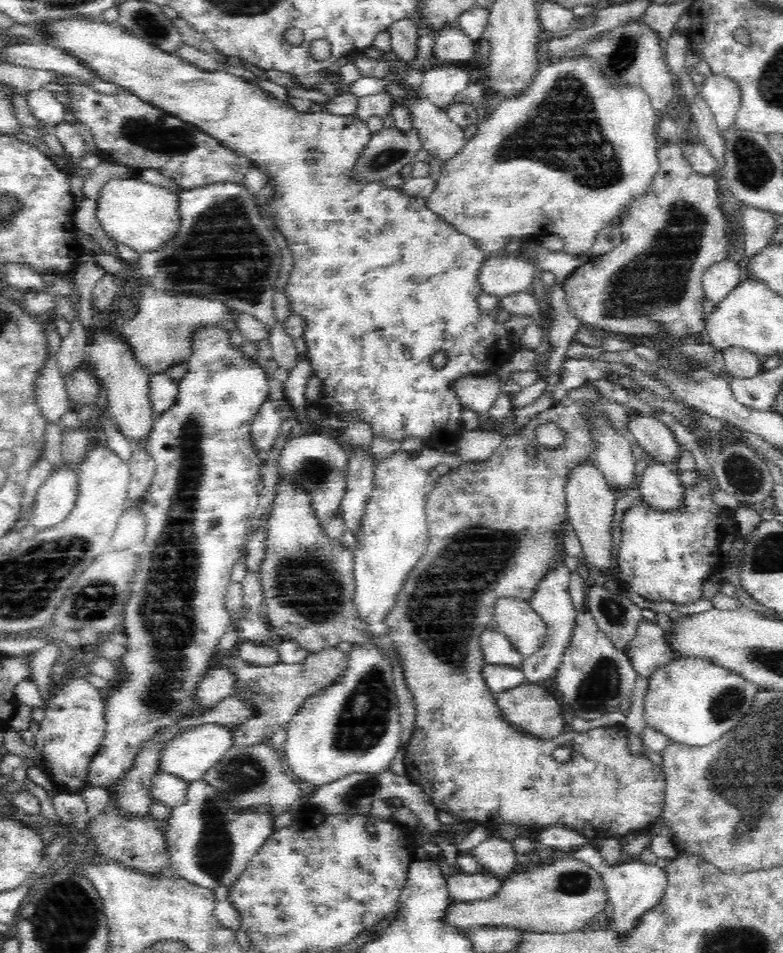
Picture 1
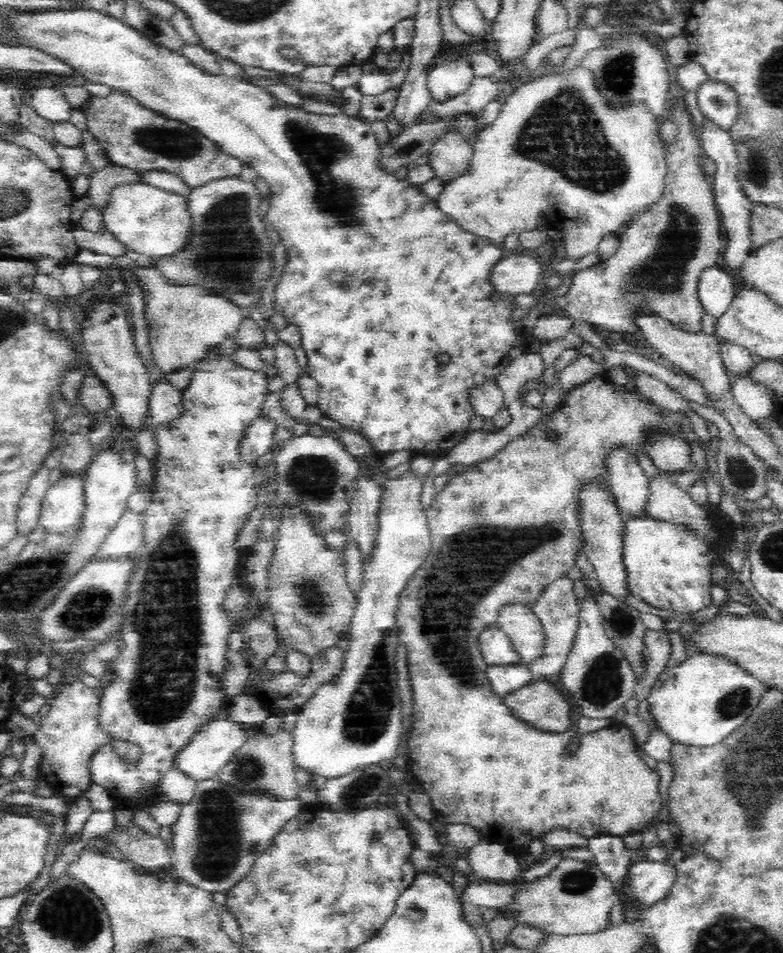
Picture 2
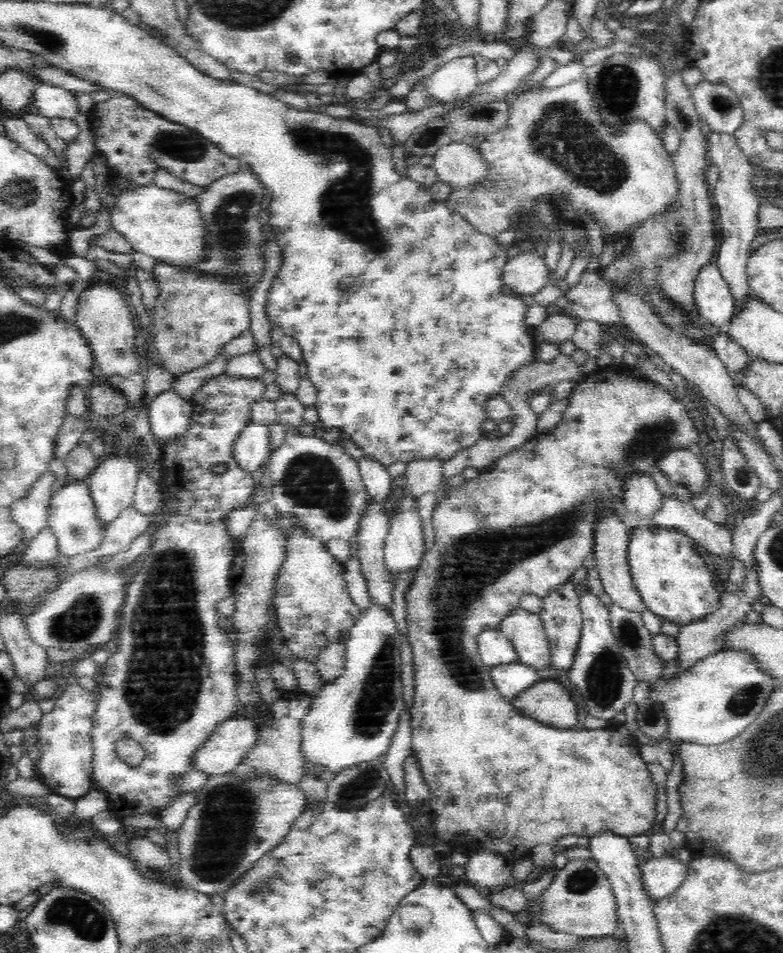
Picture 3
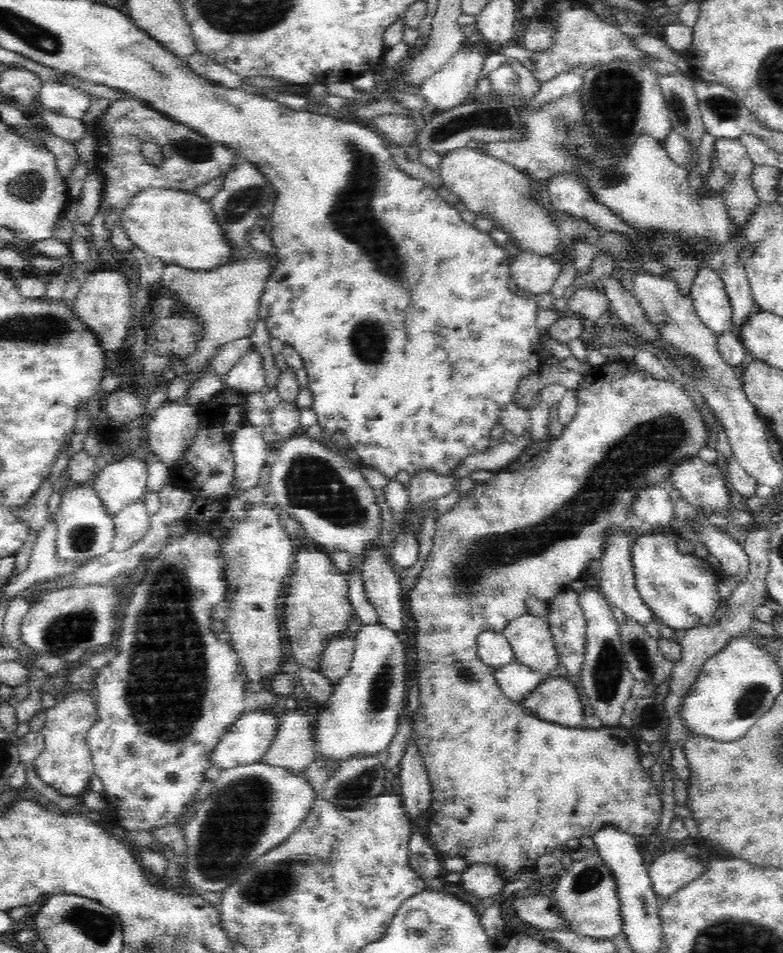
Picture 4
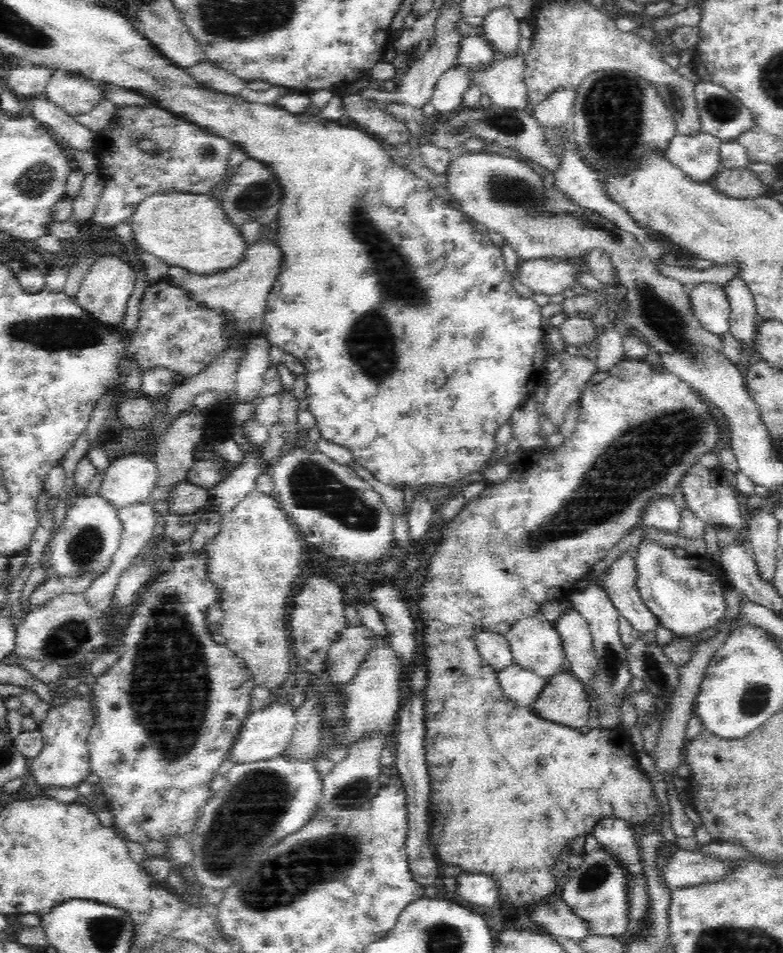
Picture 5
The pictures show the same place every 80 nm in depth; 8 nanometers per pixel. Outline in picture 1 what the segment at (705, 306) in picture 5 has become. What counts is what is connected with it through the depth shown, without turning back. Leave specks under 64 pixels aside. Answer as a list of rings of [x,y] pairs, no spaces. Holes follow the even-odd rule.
[[[730,257],[709,266],[708,270],[705,270],[702,276],[702,292],[704,293],[704,298],[710,300],[714,304],[714,308],[716,308],[741,283],[743,278],[743,263],[737,261],[735,258]]]

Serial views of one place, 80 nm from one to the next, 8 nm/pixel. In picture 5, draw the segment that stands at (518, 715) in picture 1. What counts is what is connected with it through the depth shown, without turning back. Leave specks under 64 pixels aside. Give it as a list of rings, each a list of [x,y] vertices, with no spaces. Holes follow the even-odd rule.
[[[560,670],[555,675],[548,680],[548,686],[542,690],[542,694],[540,694],[540,697],[533,704],[534,711],[544,720],[569,726],[573,729],[588,725],[591,719],[588,714],[591,705],[590,697],[588,697],[585,686],[570,671],[565,672]]]

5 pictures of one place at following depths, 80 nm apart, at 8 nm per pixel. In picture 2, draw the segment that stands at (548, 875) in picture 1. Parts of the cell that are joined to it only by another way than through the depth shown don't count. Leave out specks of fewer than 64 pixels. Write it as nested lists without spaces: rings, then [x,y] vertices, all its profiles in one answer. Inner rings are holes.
[[[564,857],[548,876],[529,882],[527,887],[517,884],[515,903],[499,909],[499,913],[502,916],[517,914],[522,922],[552,935],[583,935],[610,927],[610,912],[615,904],[617,898],[611,882],[596,864]]]

